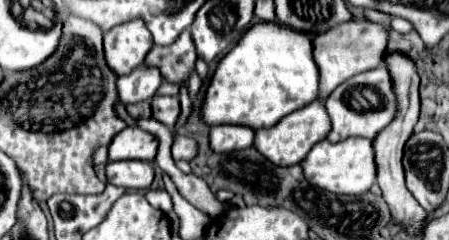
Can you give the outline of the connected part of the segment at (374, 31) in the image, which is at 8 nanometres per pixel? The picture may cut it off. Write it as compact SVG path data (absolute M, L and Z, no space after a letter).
M352 20L338 24L318 36L312 38L312 52L314 52L314 62L320 70L320 90L318 98L324 100L328 94L340 86L344 80L352 78L354 74L360 74L364 70L372 70L380 66L384 52L388 46L388 30L380 24L368 22L368 20Z

